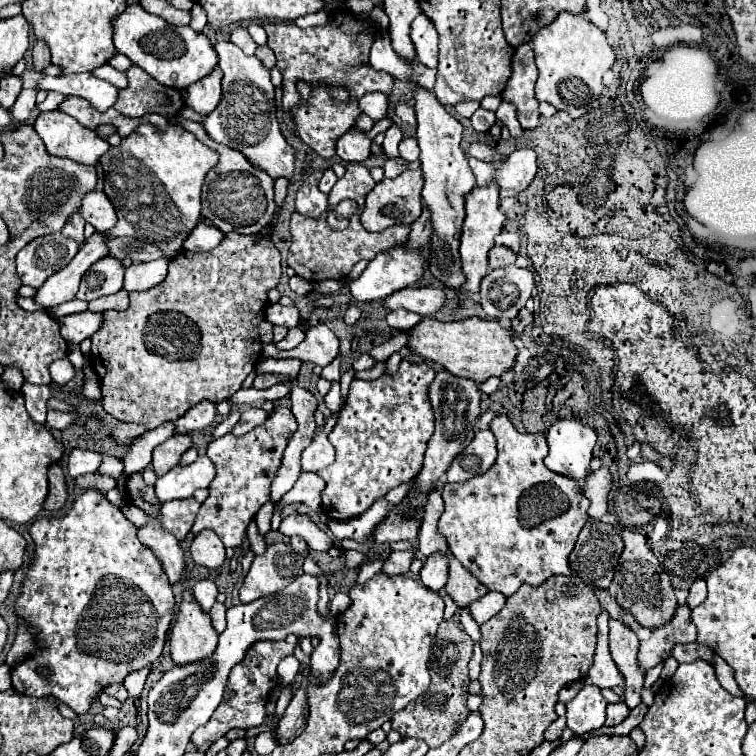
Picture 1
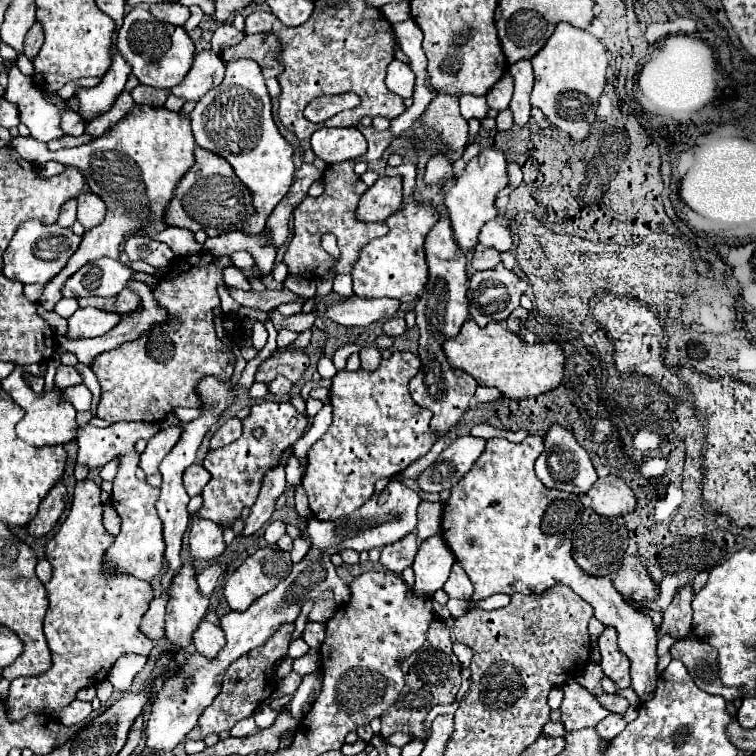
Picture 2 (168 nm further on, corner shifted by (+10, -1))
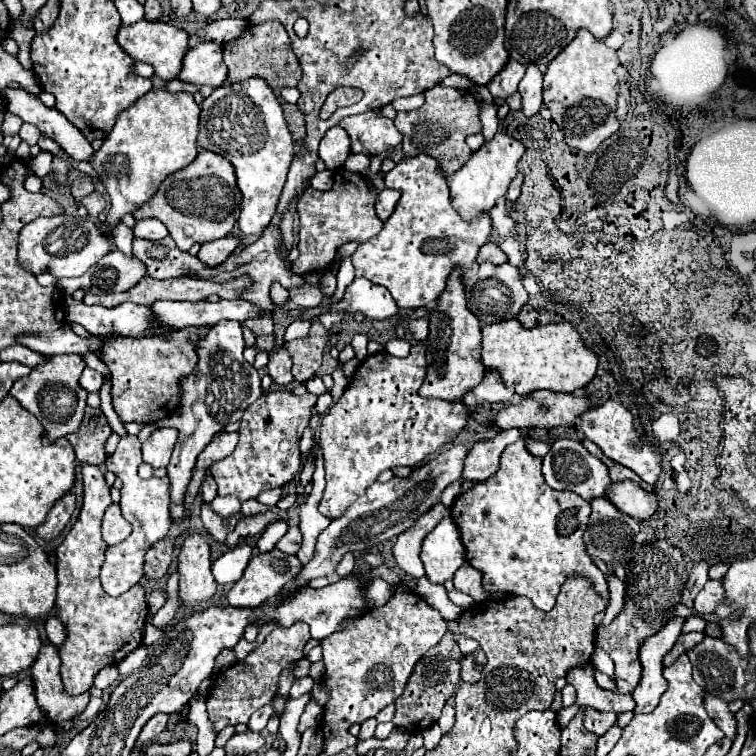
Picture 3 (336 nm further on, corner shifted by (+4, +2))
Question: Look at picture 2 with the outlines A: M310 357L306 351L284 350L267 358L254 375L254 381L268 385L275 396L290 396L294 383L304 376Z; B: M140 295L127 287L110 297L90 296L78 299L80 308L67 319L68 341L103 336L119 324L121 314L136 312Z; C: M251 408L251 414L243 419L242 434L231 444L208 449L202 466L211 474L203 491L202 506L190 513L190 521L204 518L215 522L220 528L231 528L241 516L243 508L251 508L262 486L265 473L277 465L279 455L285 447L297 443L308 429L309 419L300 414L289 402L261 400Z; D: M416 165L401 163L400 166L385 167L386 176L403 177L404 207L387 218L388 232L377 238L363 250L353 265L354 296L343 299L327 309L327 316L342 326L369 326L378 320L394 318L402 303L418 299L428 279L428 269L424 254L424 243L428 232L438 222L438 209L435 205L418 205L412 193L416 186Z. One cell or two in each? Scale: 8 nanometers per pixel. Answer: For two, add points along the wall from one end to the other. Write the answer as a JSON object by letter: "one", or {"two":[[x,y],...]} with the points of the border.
{"A":{"two":[[293,383],[286,377],[278,375],[268,385]]},"B":{"two":[[80,308],[92,306],[120,314]]},"C":"one","D":{"two":[[354,295],[366,298],[387,296],[402,302]]}}

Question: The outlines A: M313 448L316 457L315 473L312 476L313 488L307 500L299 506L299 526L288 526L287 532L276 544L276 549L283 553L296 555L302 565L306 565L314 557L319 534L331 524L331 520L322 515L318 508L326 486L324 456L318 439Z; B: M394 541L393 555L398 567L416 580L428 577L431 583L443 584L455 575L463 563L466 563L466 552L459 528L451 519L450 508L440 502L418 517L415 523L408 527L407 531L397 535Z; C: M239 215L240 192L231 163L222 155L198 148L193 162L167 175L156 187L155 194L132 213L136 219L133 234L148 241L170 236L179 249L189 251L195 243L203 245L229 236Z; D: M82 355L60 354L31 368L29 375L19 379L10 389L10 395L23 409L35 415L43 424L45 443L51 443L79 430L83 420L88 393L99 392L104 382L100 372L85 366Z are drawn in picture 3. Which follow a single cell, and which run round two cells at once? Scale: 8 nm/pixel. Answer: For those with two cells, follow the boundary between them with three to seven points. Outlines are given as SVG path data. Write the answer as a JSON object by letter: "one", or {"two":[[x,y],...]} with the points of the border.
{"A":{"two":[[299,526],[302,541],[296,554]]},"B":{"two":[[449,516],[445,516],[420,543],[419,558],[425,576]]},"C":{"two":[[136,221],[145,217],[157,218],[166,228],[168,235]]},"D":{"two":[[86,368],[80,374],[79,383],[88,392]]}}

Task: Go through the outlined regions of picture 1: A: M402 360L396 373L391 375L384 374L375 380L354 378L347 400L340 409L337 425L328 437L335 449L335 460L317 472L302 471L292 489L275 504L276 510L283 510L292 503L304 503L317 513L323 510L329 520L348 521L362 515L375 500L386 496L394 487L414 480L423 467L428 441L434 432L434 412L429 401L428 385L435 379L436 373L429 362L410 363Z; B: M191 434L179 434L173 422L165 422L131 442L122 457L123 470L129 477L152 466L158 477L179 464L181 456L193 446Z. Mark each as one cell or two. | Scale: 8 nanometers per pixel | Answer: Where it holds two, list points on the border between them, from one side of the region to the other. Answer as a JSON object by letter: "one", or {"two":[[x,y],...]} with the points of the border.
{"A":{"two":[[317,472],[316,474],[324,482],[324,487],[320,493],[320,509]]},"B":{"two":[[175,432],[151,451],[150,465]]}}

